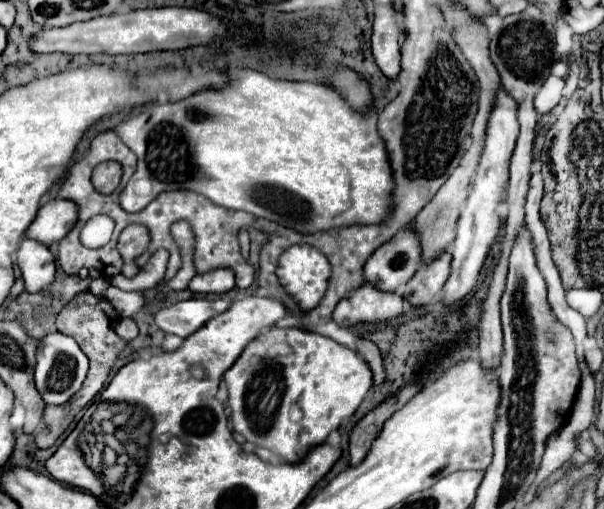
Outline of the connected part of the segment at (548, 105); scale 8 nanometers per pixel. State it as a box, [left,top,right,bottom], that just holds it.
[534,77,564,115]

